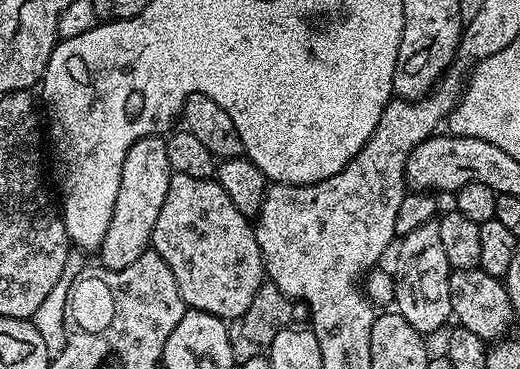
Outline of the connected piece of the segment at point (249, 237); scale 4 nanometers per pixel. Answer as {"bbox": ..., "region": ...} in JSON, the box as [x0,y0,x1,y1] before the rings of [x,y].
{"bbox":[151,174,265,321],"region":[[[172,174],[165,205],[151,230],[151,247],[173,269],[177,289],[184,304],[192,311],[204,311],[224,321],[242,320],[245,309],[253,302],[257,289],[265,282],[263,254],[257,245],[252,220],[238,211],[229,194],[214,178],[198,179]]]}

